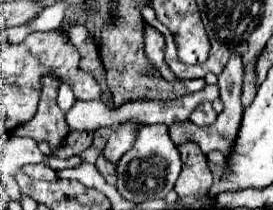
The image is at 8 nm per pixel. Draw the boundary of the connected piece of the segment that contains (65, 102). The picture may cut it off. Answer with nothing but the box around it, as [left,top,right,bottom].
[56,83,74,113]

